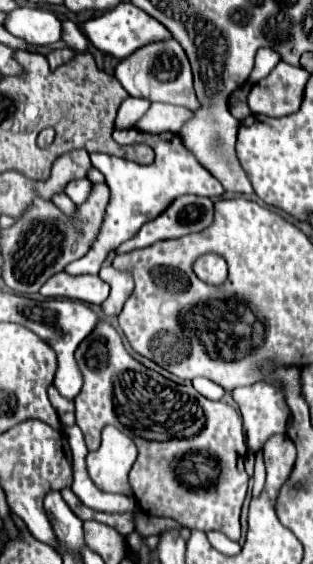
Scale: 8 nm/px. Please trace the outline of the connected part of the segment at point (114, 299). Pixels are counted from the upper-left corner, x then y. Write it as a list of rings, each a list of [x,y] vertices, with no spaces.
[[[103,265],[101,271],[99,271],[99,277],[111,285],[111,293],[103,303],[105,313],[107,315],[119,313],[123,303],[127,301],[127,297],[133,291],[133,275],[131,275],[131,271],[125,273],[125,271],[115,269],[113,265]]]

